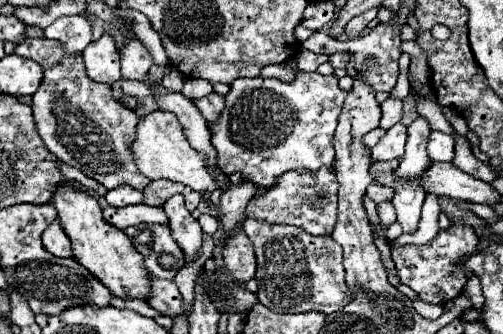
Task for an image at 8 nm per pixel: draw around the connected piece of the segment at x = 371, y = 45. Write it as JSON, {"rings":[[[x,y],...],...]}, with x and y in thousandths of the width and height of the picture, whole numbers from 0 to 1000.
{"rings":[[[771,66],[771,72],[751,72],[736,102],[716,108],[716,114],[700,114],[700,120],[664,120],[648,96],[632,90],[612,120],[600,126],[600,144],[632,156],[632,162],[652,162],[652,168],[684,150],[700,168],[704,210],[716,234],[724,234],[724,246],[736,246],[744,269],[779,269],[787,257],[787,240],[791,240],[791,174],[799,162],[795,126],[799,120],[791,102],[791,72]]]}

